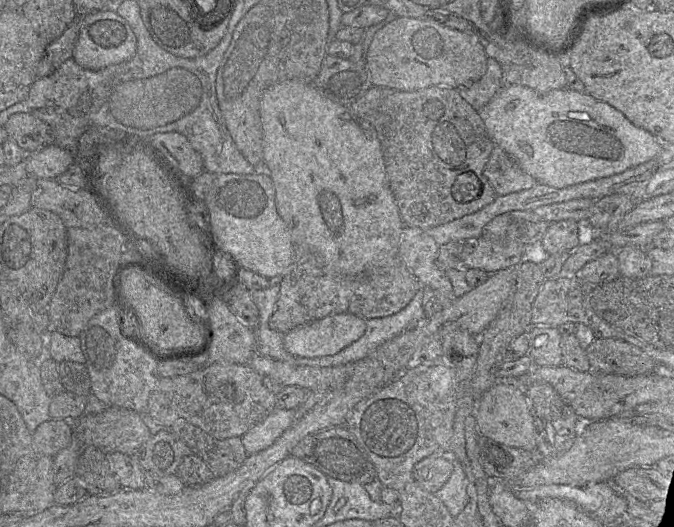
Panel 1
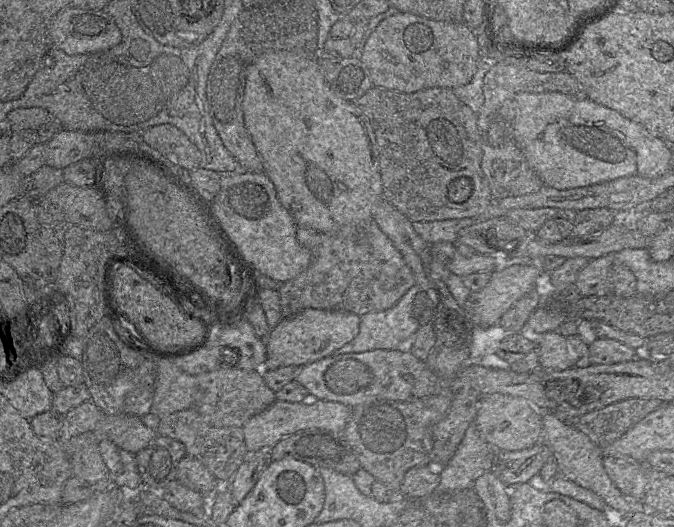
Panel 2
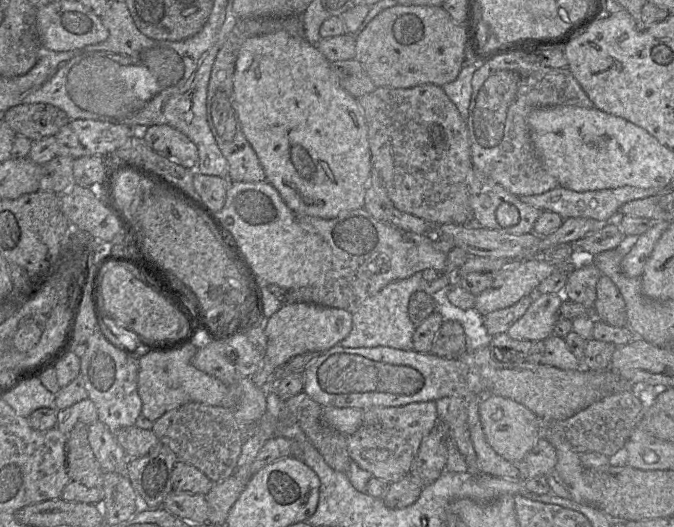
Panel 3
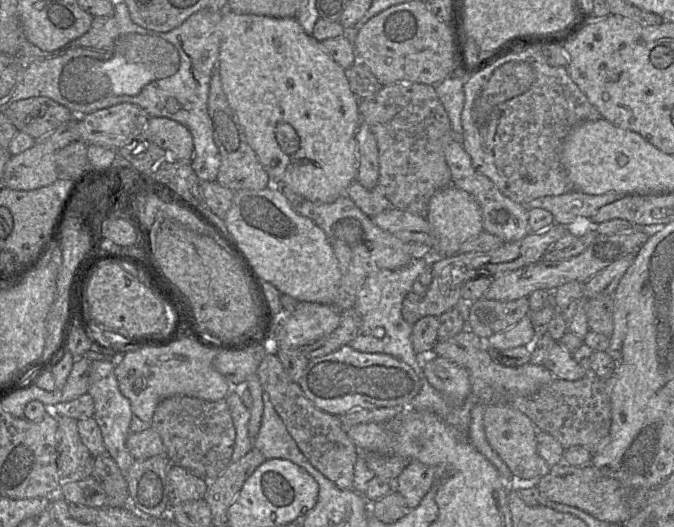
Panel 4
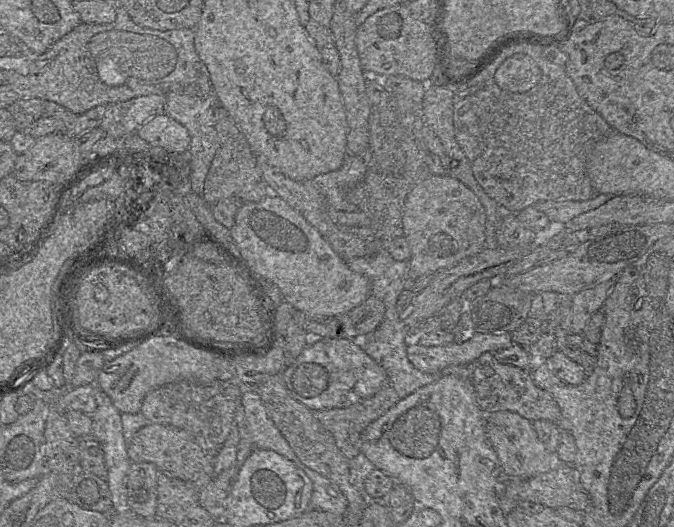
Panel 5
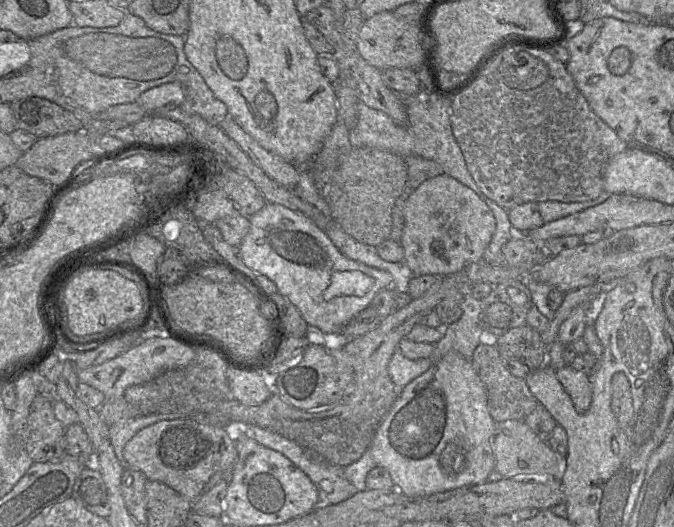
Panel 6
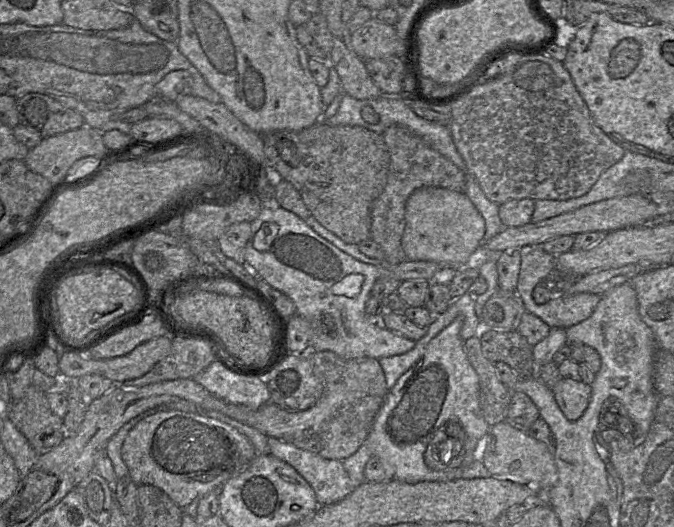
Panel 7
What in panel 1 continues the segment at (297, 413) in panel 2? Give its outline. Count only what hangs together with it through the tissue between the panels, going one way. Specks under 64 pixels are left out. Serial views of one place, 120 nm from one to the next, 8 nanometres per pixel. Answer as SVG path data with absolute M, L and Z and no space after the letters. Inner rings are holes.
M276 407L264 420L250 428L242 442L248 455L270 447L294 422L296 409Z

